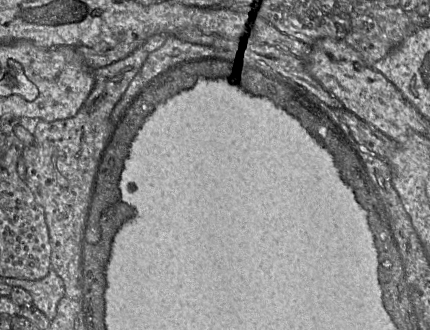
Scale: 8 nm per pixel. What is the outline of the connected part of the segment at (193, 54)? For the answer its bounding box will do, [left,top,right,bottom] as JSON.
[112,35,225,123]

